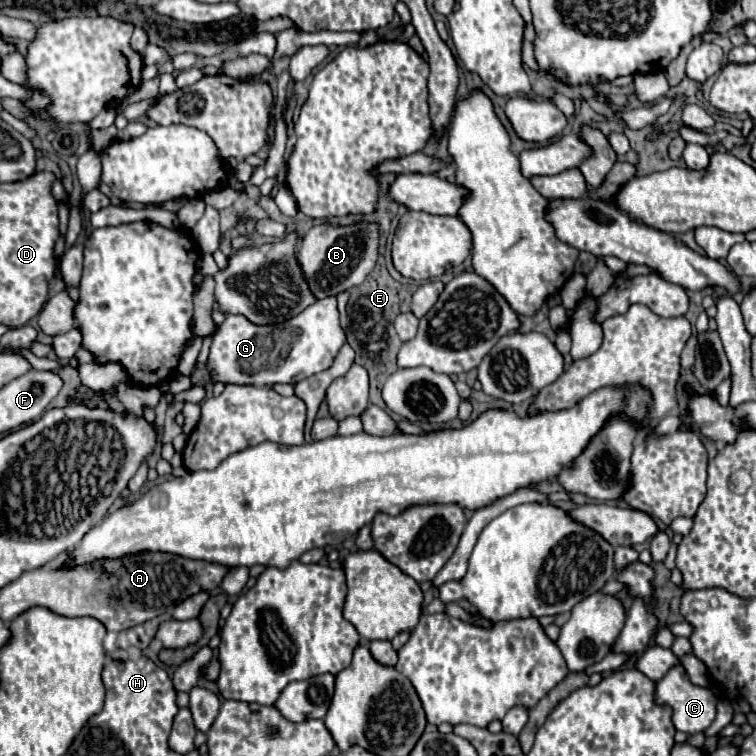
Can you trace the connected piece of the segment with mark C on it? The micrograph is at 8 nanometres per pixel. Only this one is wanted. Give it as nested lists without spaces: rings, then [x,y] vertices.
[[[675,666],[657,682],[659,704],[673,708],[673,724],[685,734],[699,734],[715,720],[717,694],[711,688],[695,686],[683,666]]]

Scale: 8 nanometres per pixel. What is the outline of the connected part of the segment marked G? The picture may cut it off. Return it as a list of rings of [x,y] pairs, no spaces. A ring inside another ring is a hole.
[[[333,296],[317,300],[313,306],[281,322],[279,326],[277,324],[257,326],[245,320],[245,316],[229,314],[213,334],[207,372],[213,384],[221,382],[259,388],[273,384],[297,384],[317,372],[331,368],[343,344],[345,332],[339,326],[339,312]]]

